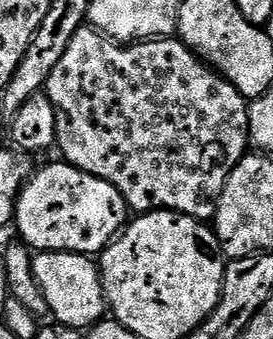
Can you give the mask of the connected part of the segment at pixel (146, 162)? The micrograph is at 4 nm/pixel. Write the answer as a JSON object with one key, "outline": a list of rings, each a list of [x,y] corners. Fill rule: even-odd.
{"outline":[[[90,25],[81,26],[73,39],[69,41],[61,61],[54,65],[53,71],[49,73],[45,84],[45,94],[55,110],[57,117],[57,133],[55,141],[57,151],[62,158],[71,166],[81,169],[98,179],[109,181],[123,195],[128,208],[135,213],[146,213],[149,211],[175,211],[179,215],[192,215],[200,221],[211,221],[215,218],[215,208],[225,189],[225,181],[229,173],[248,154],[249,140],[251,138],[251,112],[248,100],[244,99],[242,93],[233,86],[228,79],[224,79],[218,71],[204,63],[190,47],[175,37],[160,37],[146,41],[136,41],[129,44],[116,43],[108,35],[96,31]]]}

